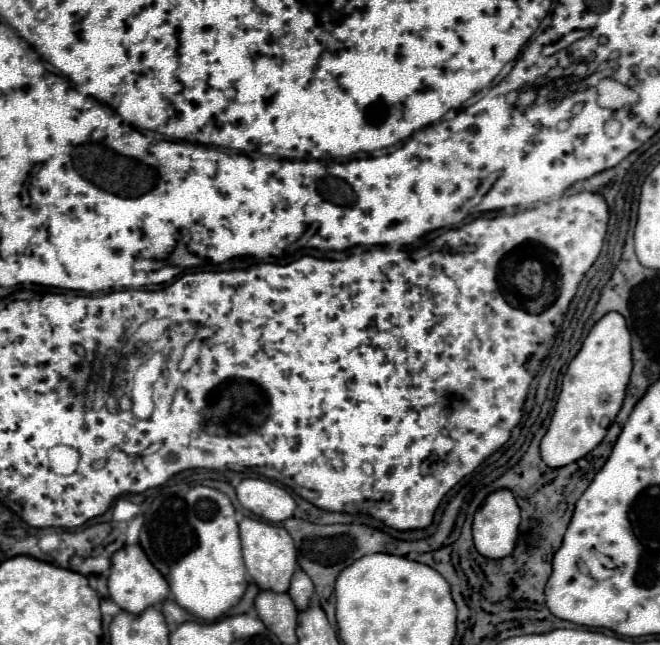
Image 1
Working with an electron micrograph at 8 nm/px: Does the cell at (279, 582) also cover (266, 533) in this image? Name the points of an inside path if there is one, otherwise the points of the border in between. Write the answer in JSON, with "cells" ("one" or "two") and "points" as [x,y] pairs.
{"cells":"one","points":[[289,553]]}

